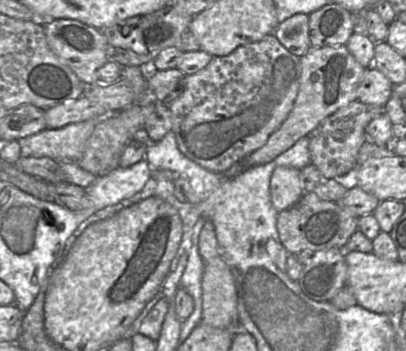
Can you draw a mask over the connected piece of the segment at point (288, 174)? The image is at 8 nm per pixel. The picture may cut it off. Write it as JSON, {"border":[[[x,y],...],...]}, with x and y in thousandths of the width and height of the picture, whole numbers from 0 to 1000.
{"border":[[[685,473],[665,507],[667,578],[687,607],[727,584],[749,556],[739,484]]]}

